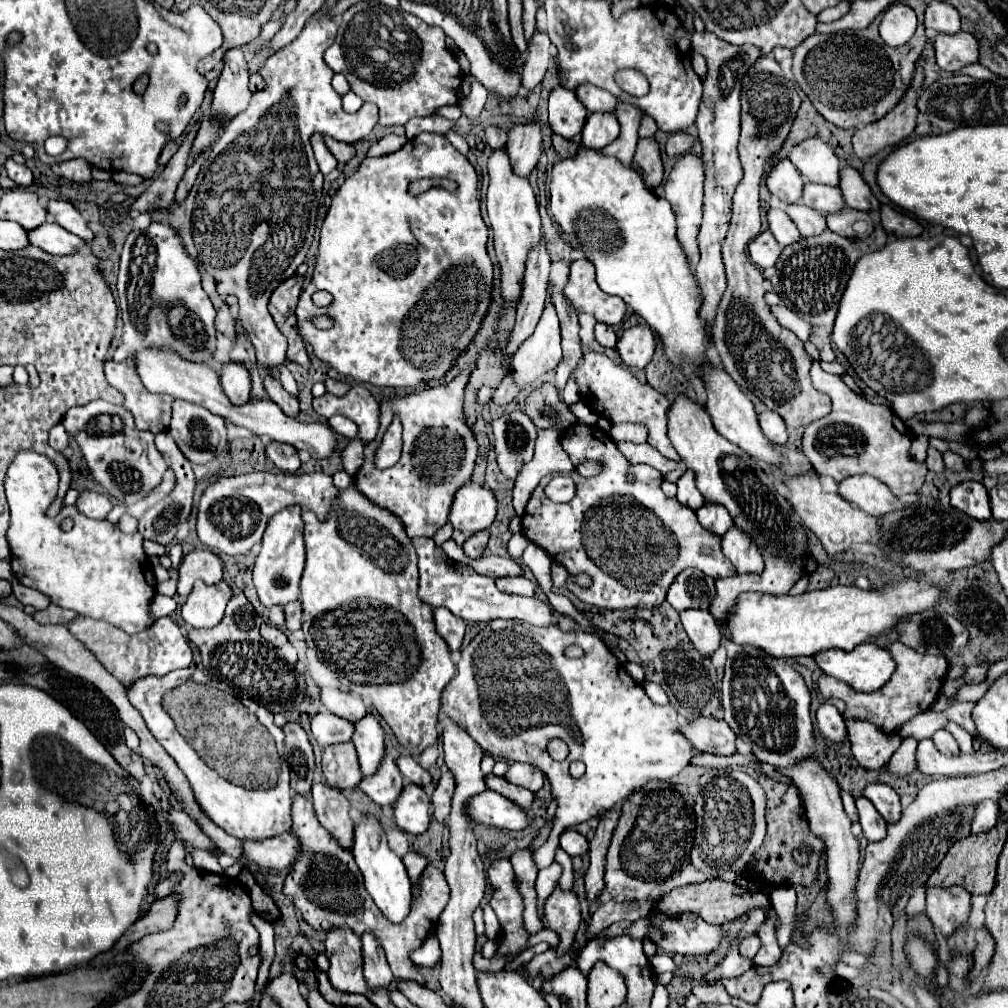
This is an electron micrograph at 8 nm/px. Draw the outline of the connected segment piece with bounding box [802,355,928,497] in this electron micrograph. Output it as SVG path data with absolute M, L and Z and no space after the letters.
M816 355L810 375L814 387L832 399L832 411L804 429L802 453L812 463L814 471L818 475L830 475L834 481L842 481L856 473L866 473L886 483L896 497L918 493L928 469L924 461L916 461L908 455L912 431L904 425L904 421L896 417L886 405L872 403L852 391L838 375L822 371Z

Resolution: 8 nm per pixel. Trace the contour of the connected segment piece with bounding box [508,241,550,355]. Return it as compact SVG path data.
M544 241L530 251L526 263L526 275L522 285L522 299L516 309L516 323L512 331L512 339L508 343L508 353L512 355L520 343L532 335L540 313L546 303L546 289L548 289L548 273L550 273L550 257L546 253Z

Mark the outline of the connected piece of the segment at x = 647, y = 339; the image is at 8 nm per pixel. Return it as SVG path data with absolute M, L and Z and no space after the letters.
M640 323L622 333L616 349L628 367L644 369L654 355L656 341L658 341L658 333L650 325Z

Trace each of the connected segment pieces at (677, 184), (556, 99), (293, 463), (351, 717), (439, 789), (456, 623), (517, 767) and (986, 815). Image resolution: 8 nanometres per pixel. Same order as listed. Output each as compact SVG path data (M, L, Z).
M688 153L684 157L680 157L664 185L666 191L666 199L672 205L672 211L676 215L676 223L678 223L678 231L676 231L676 239L680 243L680 247L684 249L688 263L694 265L696 257L698 257L698 231L700 231L700 223L702 223L702 209L704 209L704 197L702 197L702 183L704 183L704 167L702 161L694 155Z
M562 85L554 87L550 91L548 111L550 111L550 127L554 133L562 135L564 139L578 139L586 123L588 111L570 89L564 89Z
M272 441L266 447L266 457L284 473L296 473L302 465L300 457L298 457L298 451L292 445L276 443L276 441Z
M332 687L320 689L320 701L324 703L324 707L328 711L332 711L334 715L338 715L342 719L348 719L352 723L366 715L366 707L364 707L360 697L354 697L350 693L342 693L342 691L332 689Z
M446 771L446 773L440 777L440 781L438 781L438 785L436 785L434 793L432 793L434 817L436 817L438 821L444 821L444 817L450 813L452 795L454 795L454 785L456 785L456 783L454 783L452 771Z
M444 607L434 609L434 619L436 619L436 629L442 635L442 639L446 641L446 645L450 647L450 651L452 653L460 651L466 623L456 619L456 615L452 615L450 611L444 611Z
M510 763L510 769L504 775L504 779L512 785L518 785L518 787L530 789L532 793L538 793L546 781L546 775L538 767L532 767L526 763Z
M986 799L984 803L978 803L974 817L972 817L972 823L970 823L970 833L982 833L982 831L992 829L996 825L998 815L1000 815L998 803L994 803L990 799Z

